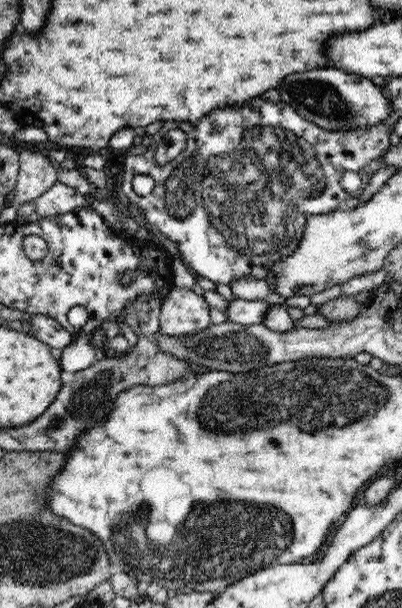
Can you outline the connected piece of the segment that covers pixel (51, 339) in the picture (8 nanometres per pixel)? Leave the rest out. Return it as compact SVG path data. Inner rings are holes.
M31 314L30 318L20 320L34 326L36 339L50 346L52 349L64 349L72 340L78 336L77 333L70 333L54 319L40 314Z

